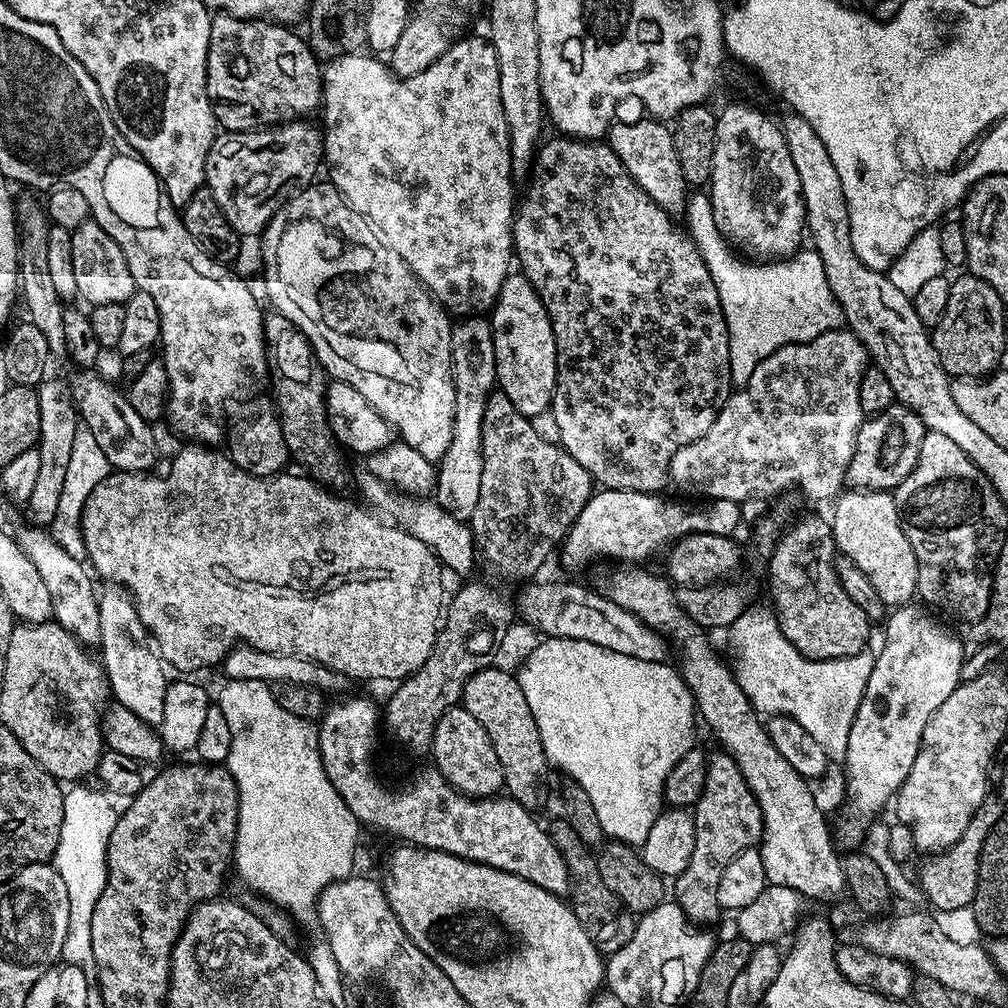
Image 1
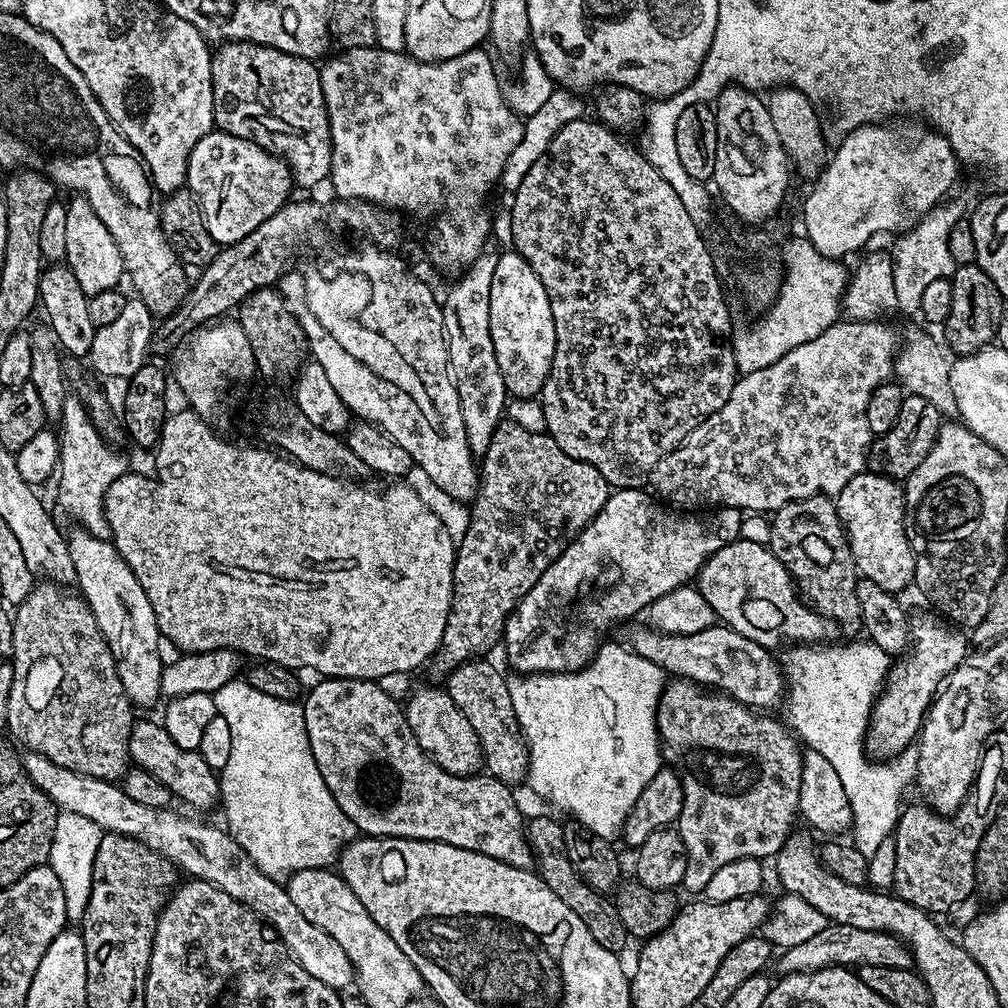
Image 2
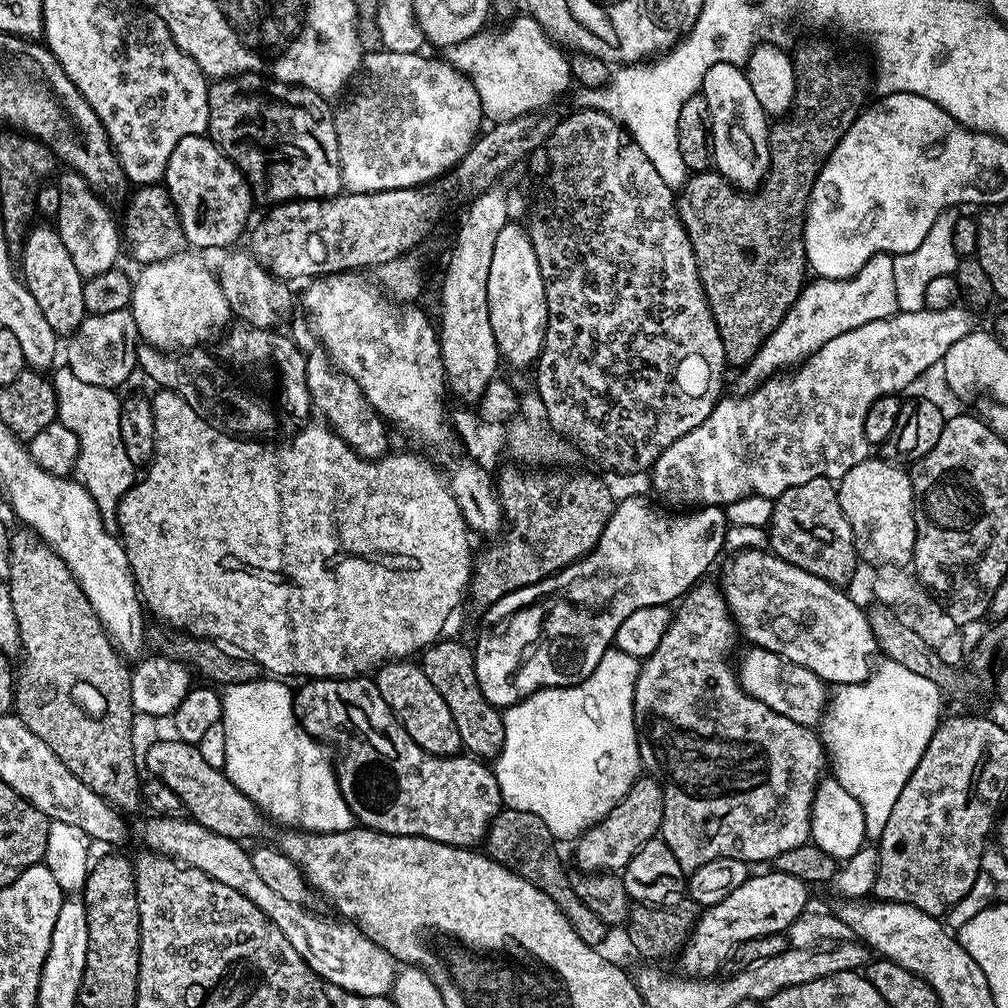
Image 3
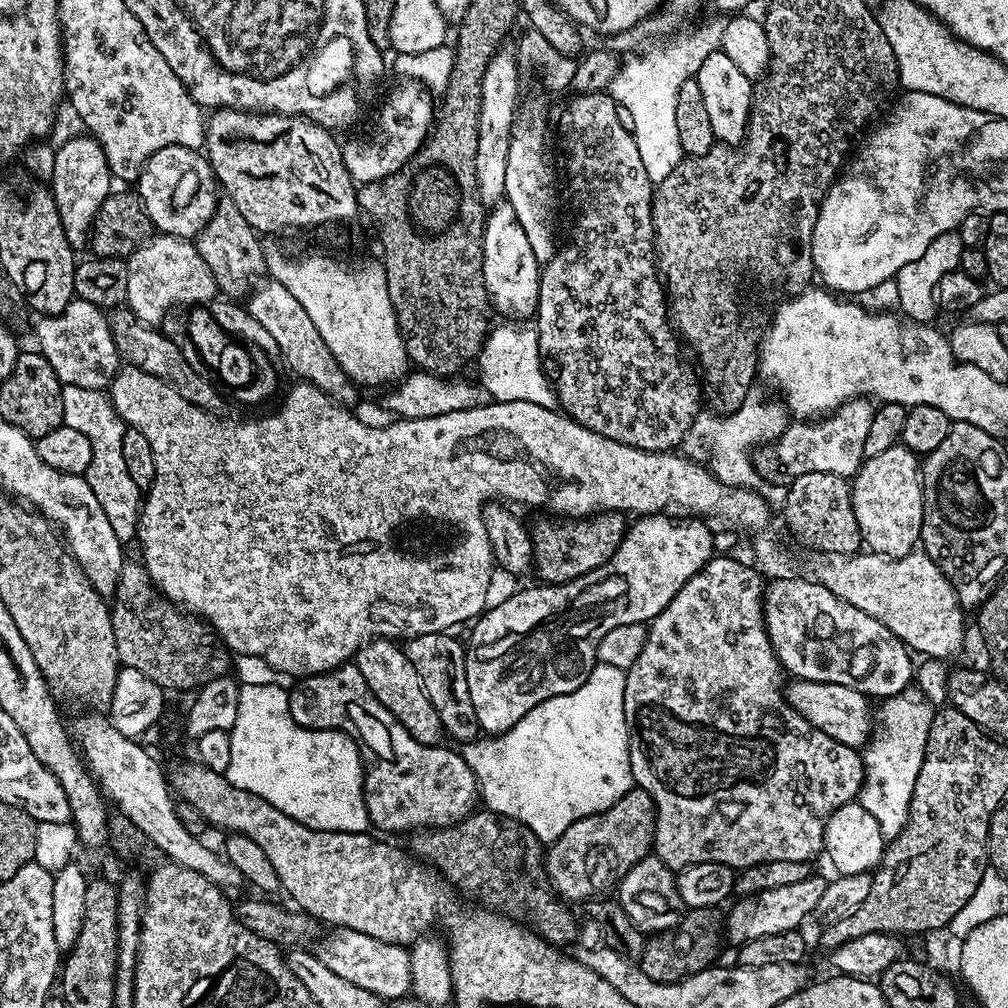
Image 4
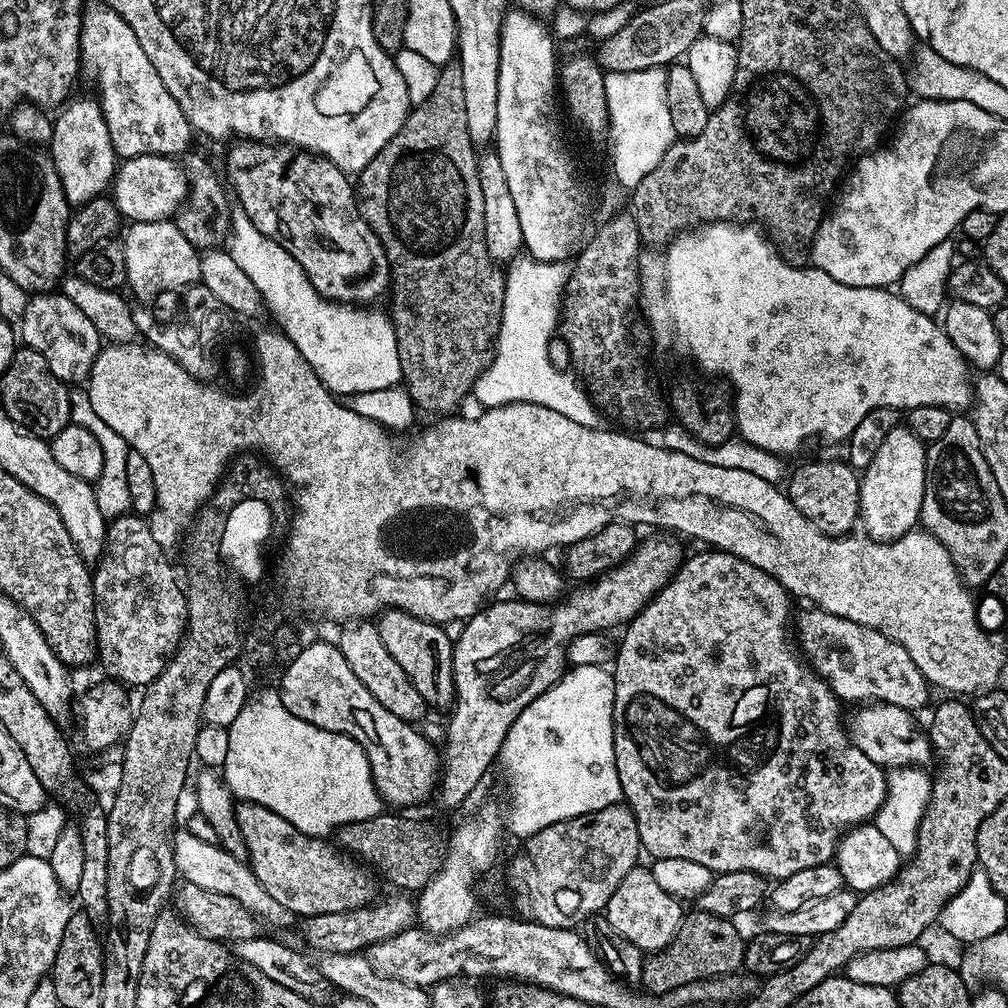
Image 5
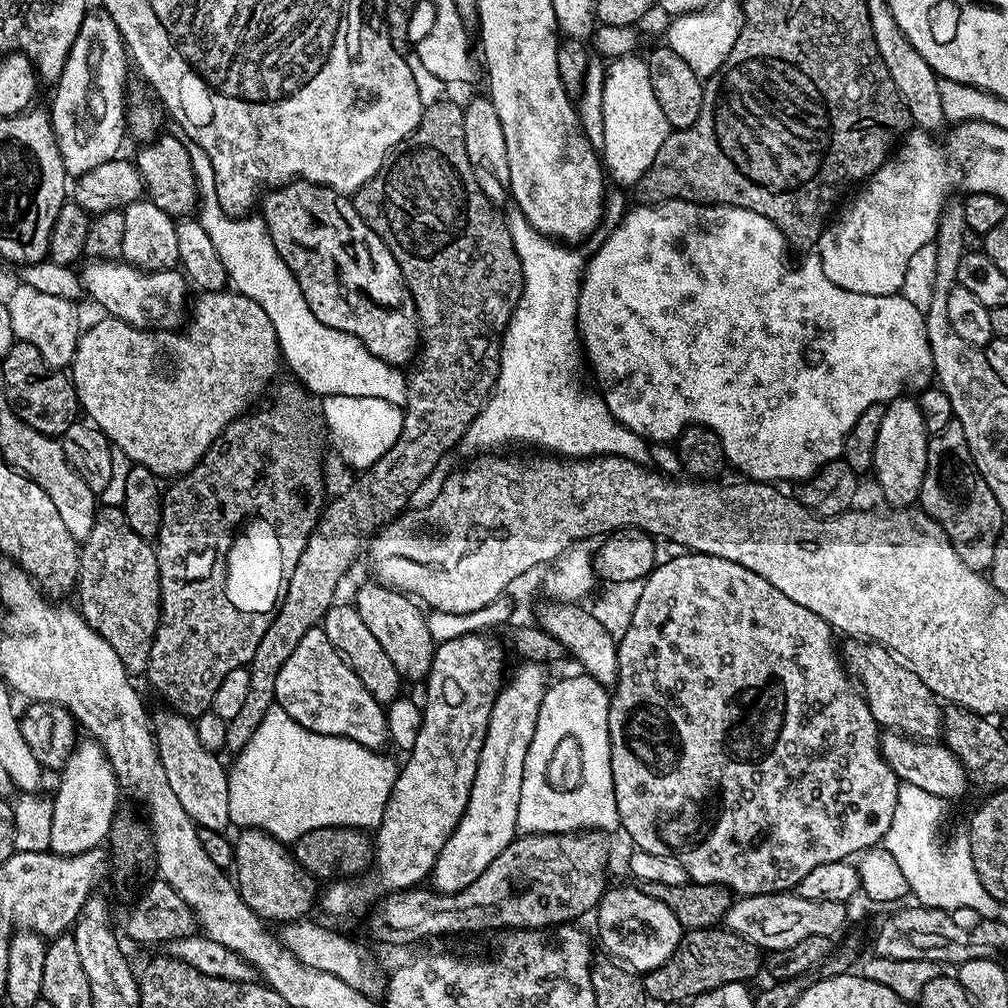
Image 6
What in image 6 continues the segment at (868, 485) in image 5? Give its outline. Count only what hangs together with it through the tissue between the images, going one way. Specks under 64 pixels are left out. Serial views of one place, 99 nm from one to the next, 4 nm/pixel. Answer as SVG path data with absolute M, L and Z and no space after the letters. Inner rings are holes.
M897 398L887 401L882 414L882 426L878 426L878 442L874 446L872 472L880 483L880 492L889 500L893 509L915 505L920 498L922 482L928 461L930 434L926 422L922 422L922 410L915 399Z

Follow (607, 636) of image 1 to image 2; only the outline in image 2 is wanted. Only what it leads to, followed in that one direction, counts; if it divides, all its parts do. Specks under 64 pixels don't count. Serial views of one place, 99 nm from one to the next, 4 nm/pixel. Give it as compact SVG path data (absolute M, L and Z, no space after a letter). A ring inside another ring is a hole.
M651 626L644 628L632 628L628 632L627 647L633 652L637 652L646 662L654 662L654 666L663 668L665 673L676 678L685 678L692 683L707 686L709 689L726 696L733 696L740 704L747 704L753 710L772 710L776 703L783 701L786 696L786 681L782 671L782 664L776 660L769 649L764 648L758 642L738 634L735 630L727 626L713 626L706 630L701 630L696 634L674 634L660 632Z

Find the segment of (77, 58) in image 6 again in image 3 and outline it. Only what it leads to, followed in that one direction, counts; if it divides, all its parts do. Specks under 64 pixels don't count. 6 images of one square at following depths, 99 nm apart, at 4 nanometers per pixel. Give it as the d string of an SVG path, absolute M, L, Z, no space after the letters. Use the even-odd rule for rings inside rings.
M71 170L61 171L58 176L60 197L58 214L54 217L54 227L70 253L78 274L82 277L106 274L106 270L117 267L116 260L122 256L122 234L118 229L118 220L112 217L110 209L104 205L105 197L92 188L82 174Z

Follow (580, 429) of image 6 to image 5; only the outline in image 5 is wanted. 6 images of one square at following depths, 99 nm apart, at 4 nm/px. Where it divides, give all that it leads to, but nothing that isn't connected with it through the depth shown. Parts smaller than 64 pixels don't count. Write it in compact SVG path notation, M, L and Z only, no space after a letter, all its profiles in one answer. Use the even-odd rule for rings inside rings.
M518 254L509 261L505 271L504 296L502 318L499 333L496 336L496 351L488 368L476 380L474 397L485 409L499 408L504 404L532 403L544 406L568 420L576 422L586 428L597 428L601 423L601 413L595 401L589 396L581 381L570 373L556 368L549 359L552 336L555 337L562 318L563 297L571 276L571 267L560 261L558 263L544 263L527 254Z

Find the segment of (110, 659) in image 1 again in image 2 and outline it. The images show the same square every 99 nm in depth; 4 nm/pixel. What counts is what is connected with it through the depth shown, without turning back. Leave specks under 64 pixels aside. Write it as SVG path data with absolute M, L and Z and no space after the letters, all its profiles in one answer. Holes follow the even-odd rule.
M76 530L73 536L67 537L67 541L70 558L74 558L79 595L90 606L114 654L118 678L122 678L129 700L136 706L154 703L162 696L160 679L165 661L160 660L162 637L154 618L154 606L150 606L150 598L146 598L146 590L142 590L142 582L138 582L132 567L120 557L111 539L100 540L88 531Z

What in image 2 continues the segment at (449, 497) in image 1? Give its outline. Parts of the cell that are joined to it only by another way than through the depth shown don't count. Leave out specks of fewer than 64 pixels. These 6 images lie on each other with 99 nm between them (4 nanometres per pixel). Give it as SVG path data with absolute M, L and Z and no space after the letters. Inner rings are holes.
M485 250L468 265L466 271L459 277L460 280L452 289L448 292L448 297L443 297L442 307L444 309L444 340L448 344L448 367L452 374L452 379L458 390L458 402L460 403L460 409L462 410L462 426L466 426L466 438L468 439L468 445L472 451L473 457L483 457L484 451L490 446L490 438L494 438L494 430L500 424L500 421L505 419L506 416L506 401L509 399L510 393L508 387L504 385L504 379L502 378L502 370L498 370L498 358L494 354L494 338L490 338L490 282L494 278L494 266L496 265L497 253L491 250Z

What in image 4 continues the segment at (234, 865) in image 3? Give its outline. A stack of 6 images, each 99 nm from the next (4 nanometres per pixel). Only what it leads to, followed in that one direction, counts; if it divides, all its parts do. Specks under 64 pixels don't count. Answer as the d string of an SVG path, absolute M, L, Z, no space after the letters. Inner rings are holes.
M333 927L329 932L332 932L329 936L324 934L319 937L314 948L316 957L327 969L334 970L339 977L346 978L355 986L372 991L385 1002L403 1000L411 993L411 951L405 945L382 942L378 938L370 938L370 934L362 934L349 928Z

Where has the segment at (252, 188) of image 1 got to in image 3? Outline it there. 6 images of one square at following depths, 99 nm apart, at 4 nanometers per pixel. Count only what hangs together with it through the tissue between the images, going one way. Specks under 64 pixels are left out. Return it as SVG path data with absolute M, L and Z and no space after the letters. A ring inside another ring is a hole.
M207 135L187 136L182 138L182 142L178 142L178 146L174 146L174 154L170 154L170 162L164 171L162 184L168 190L168 198L176 210L176 217L180 219L184 236L193 249L227 249L232 246L227 244L234 243L243 234L244 227L245 232L249 227L248 215L252 212L253 189L235 162L229 156L225 156L222 149Z

